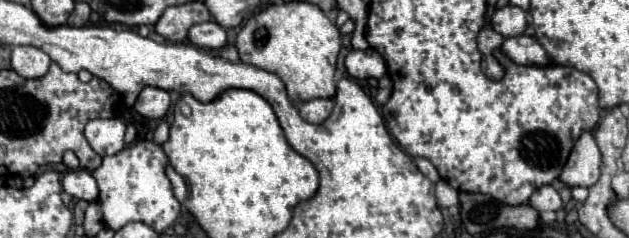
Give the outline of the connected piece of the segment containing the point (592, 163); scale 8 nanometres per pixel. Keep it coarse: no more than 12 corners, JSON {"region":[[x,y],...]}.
{"region":[[591,132],[573,146],[561,180],[589,188],[599,180],[601,152]]}

